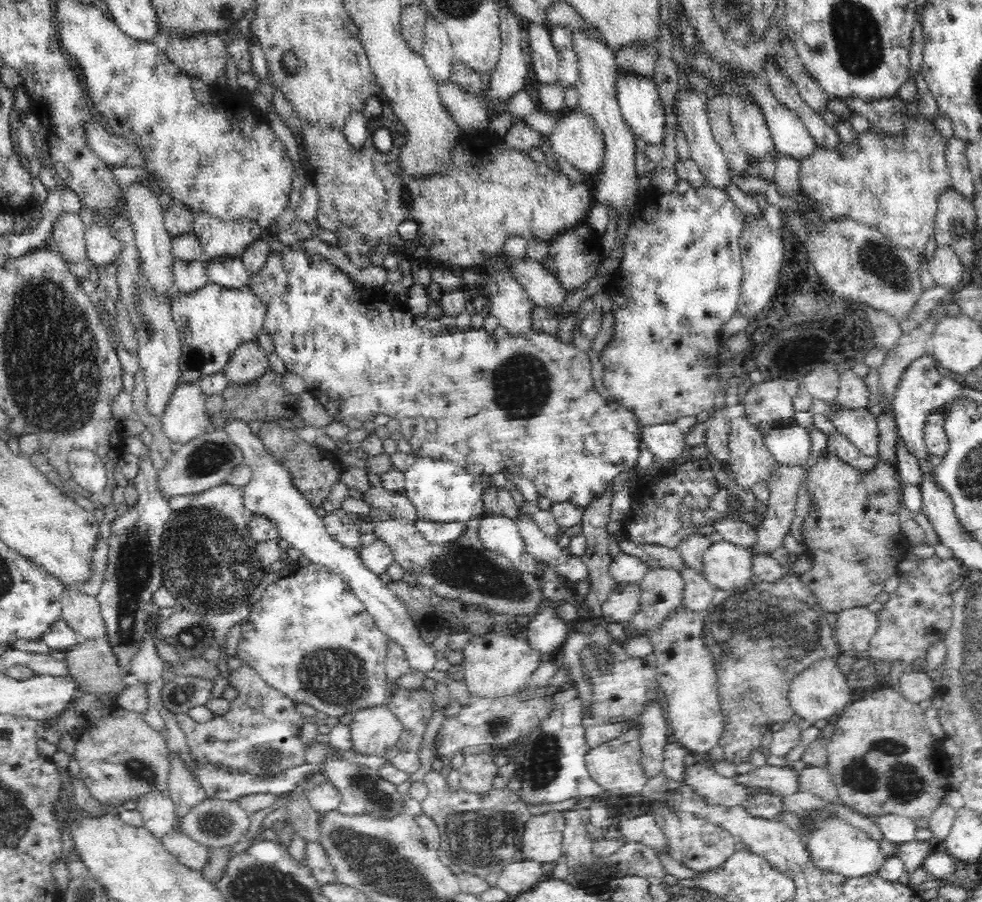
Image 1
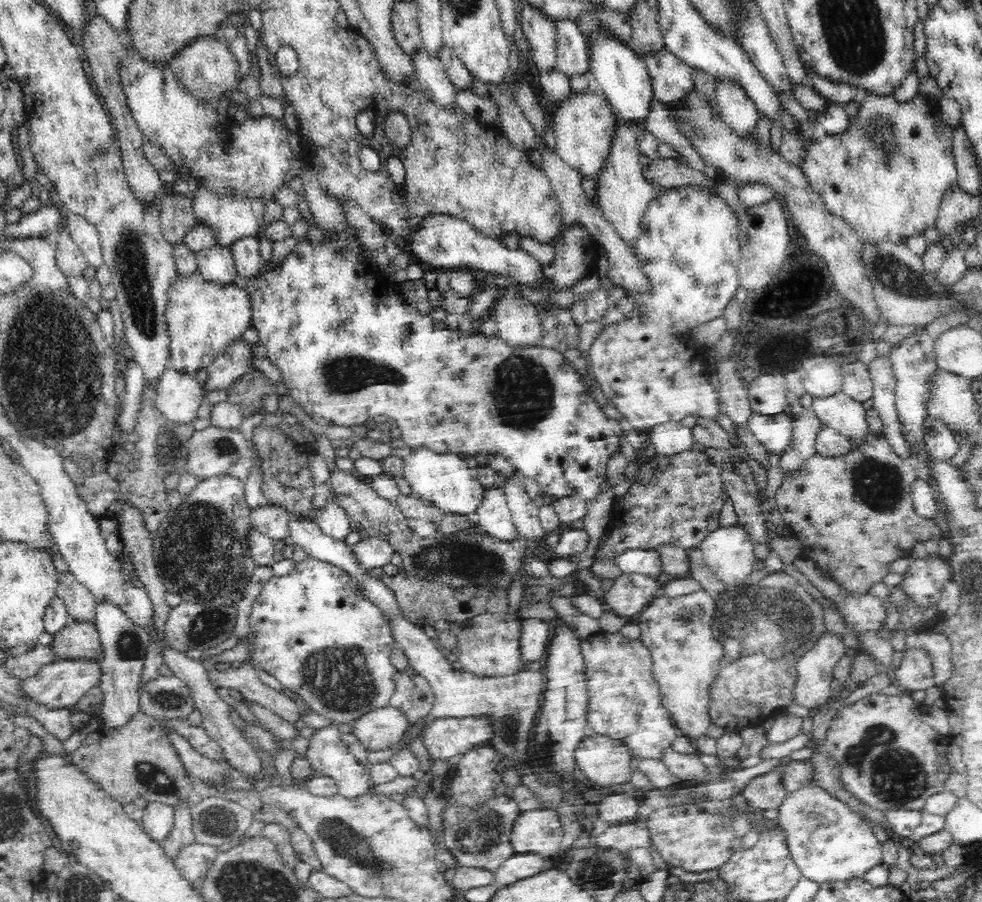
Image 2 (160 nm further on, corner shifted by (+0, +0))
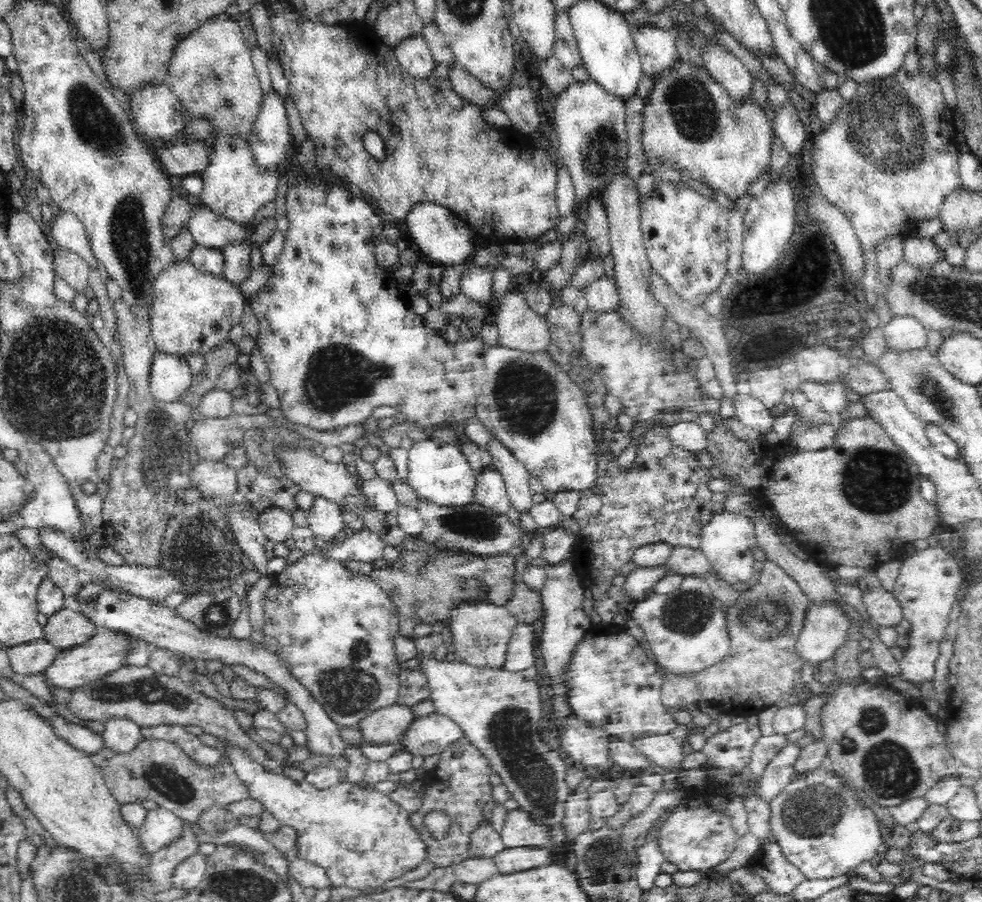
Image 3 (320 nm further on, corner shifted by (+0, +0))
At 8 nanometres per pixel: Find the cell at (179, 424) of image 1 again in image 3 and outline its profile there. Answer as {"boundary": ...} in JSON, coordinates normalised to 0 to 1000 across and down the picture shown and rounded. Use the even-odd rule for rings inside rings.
{"boundary":[[[159,389],[153,415],[154,437],[161,446],[184,446],[196,428],[196,417],[193,405],[187,396],[181,397]]]}

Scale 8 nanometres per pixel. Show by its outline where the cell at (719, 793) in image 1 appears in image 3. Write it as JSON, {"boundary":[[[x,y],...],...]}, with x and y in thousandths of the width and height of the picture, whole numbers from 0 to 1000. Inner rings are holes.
{"boundary":[[[683,814],[660,816],[648,822],[645,827],[668,846],[670,851],[679,851],[680,855],[690,853],[699,843],[695,834],[697,829]]]}

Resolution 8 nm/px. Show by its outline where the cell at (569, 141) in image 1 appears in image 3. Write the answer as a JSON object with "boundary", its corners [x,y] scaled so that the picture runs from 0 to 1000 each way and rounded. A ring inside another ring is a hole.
{"boundary":[[[602,86],[599,91],[585,91],[567,105],[564,122],[566,157],[581,195],[588,222],[596,225],[601,214],[613,210],[625,193],[636,186],[640,153],[635,120],[635,113],[615,102]]]}

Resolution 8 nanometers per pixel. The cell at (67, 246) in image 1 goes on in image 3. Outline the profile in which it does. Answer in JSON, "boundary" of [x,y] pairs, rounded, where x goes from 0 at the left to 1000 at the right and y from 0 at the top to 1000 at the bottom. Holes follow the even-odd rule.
{"boundary":[[[60,275],[55,286],[58,307],[64,308],[79,326],[90,317],[91,294],[76,279]]]}

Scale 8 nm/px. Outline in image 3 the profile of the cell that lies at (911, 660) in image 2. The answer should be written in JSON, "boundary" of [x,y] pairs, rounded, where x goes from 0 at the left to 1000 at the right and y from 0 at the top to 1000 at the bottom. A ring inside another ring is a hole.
{"boundary":[[[957,603],[953,608],[935,610],[933,614],[918,620],[915,636],[908,654],[909,661],[919,672],[921,686],[928,692],[925,702],[927,712],[915,731],[918,754],[929,756],[932,761],[950,754],[952,735],[957,723],[956,714],[962,705],[975,656],[982,647],[976,623],[965,610],[966,606]]]}

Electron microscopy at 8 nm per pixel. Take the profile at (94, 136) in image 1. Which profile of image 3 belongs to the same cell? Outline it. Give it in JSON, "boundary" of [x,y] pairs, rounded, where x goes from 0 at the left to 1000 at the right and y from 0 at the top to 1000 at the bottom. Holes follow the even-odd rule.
{"boundary":[[[211,155],[197,156],[196,160],[170,161],[161,164],[157,171],[162,184],[171,195],[188,196],[202,193],[213,178],[216,161]]]}

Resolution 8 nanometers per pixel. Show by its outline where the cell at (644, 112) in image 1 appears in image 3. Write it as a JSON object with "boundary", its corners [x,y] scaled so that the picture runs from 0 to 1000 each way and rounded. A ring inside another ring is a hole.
{"boundary":[[[592,1],[578,16],[589,49],[590,60],[595,76],[601,86],[608,91],[615,102],[640,113],[648,106],[654,89],[654,71],[650,61],[645,39],[635,23],[633,14],[621,12],[607,1]]]}

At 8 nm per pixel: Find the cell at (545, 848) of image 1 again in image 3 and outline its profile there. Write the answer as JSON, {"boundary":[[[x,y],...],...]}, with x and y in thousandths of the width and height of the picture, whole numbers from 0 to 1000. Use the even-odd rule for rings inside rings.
{"boundary":[[[527,896],[515,902],[509,925],[514,940],[559,940],[560,919],[558,915],[546,912],[540,900]]]}

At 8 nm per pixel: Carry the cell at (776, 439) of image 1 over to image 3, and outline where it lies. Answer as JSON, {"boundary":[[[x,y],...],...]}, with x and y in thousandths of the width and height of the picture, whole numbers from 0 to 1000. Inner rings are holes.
{"boundary":[[[756,432],[747,446],[749,460],[758,472],[766,475],[775,486],[788,477],[788,461],[773,443],[766,441],[761,432]]]}

